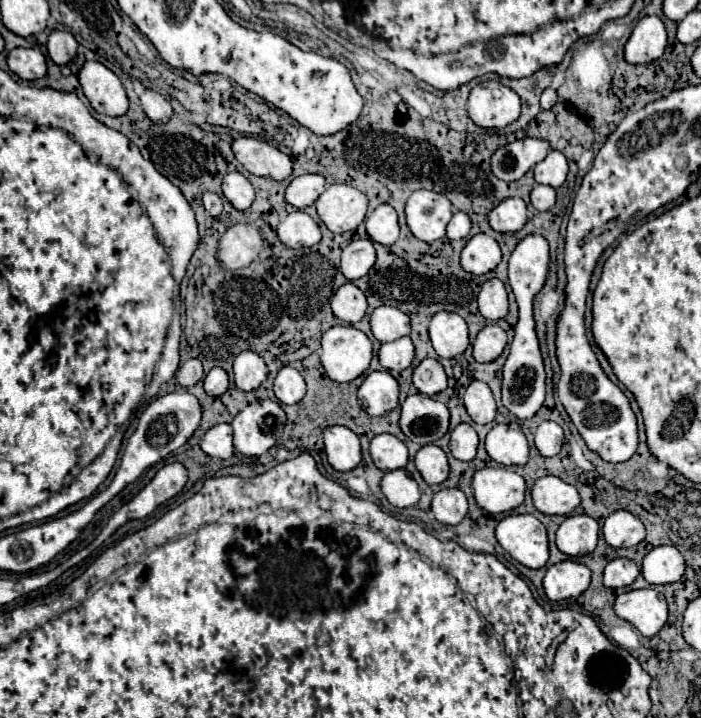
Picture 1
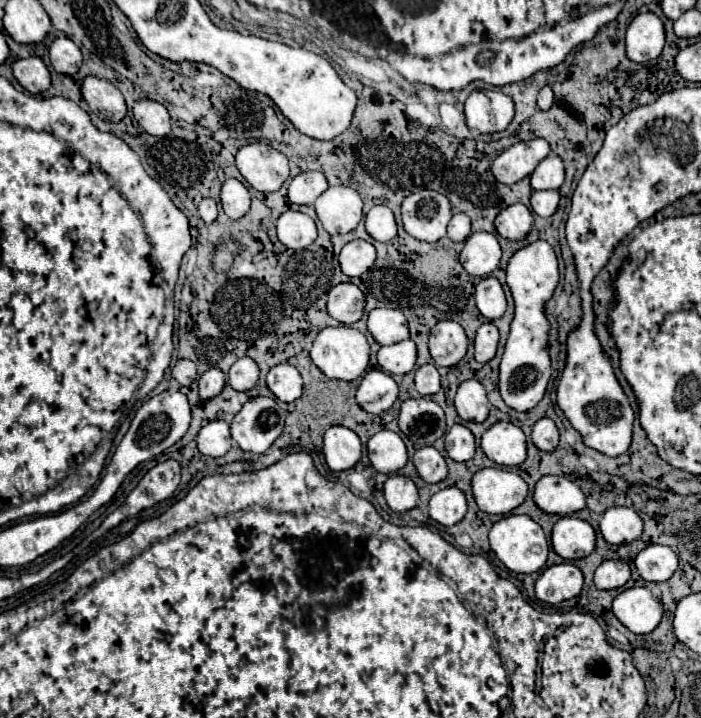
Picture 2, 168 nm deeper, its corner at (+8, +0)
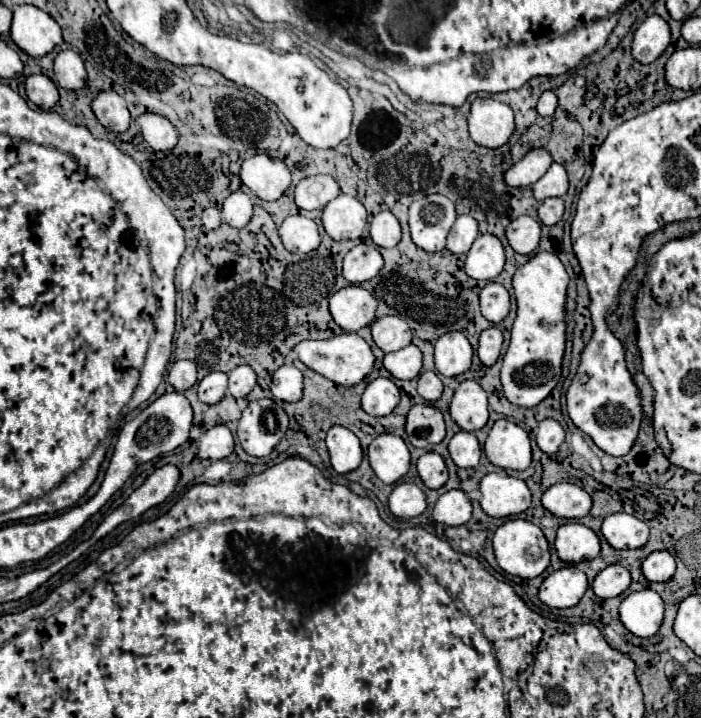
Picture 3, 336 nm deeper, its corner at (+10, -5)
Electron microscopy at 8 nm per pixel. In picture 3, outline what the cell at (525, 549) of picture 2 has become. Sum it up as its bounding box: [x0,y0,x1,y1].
[494,519,550,579]

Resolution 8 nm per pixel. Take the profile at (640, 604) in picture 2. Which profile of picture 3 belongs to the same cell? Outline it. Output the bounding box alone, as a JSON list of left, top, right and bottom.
[620,591,664,637]

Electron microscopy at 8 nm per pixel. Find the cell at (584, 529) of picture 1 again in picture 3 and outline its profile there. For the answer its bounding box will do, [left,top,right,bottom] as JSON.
[556,523,600,563]

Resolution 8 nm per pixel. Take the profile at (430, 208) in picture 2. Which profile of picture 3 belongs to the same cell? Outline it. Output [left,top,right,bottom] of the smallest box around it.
[410,195,456,251]

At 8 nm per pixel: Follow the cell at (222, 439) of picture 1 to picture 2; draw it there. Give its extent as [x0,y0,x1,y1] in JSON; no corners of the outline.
[196,420,232,458]

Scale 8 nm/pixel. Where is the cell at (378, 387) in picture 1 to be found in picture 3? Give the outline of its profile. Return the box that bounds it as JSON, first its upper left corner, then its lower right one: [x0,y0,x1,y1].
[362,377,400,417]

